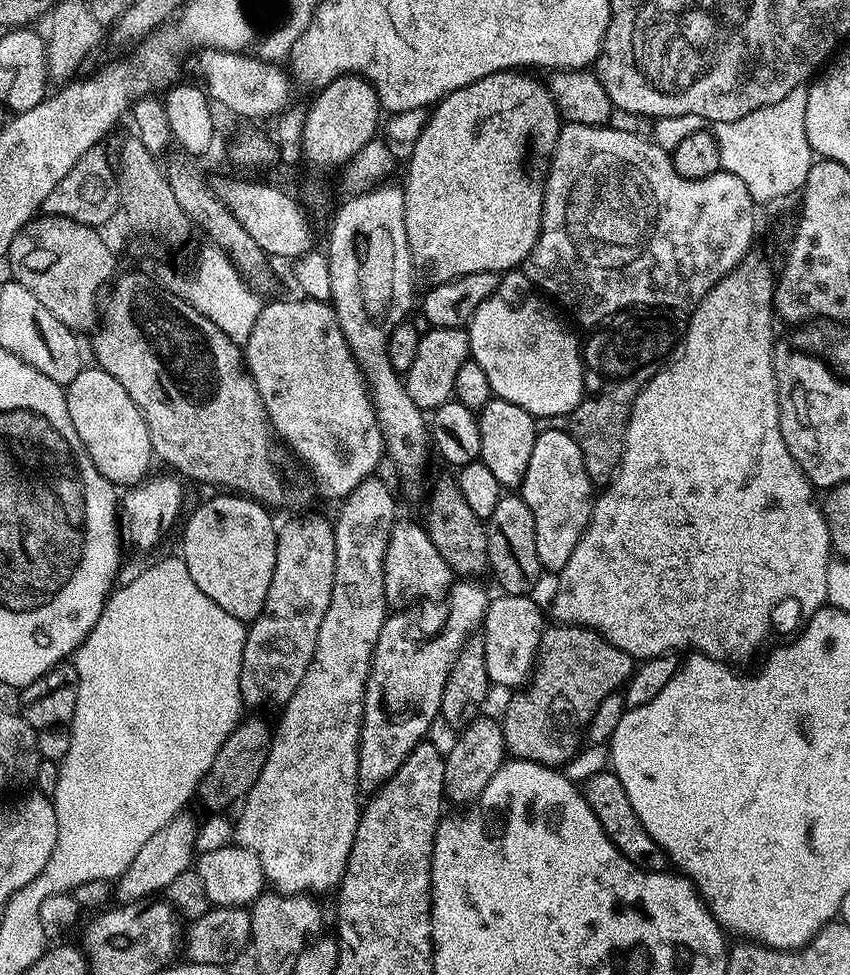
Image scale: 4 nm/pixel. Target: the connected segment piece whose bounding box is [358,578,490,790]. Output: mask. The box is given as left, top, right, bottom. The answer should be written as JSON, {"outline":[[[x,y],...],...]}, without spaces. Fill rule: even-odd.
{"outline":[[[460,578],[455,581],[447,589],[446,597],[448,596],[448,601],[445,602],[444,608],[424,608],[420,606],[409,606],[403,610],[396,610],[391,613],[385,619],[382,630],[378,634],[376,639],[376,645],[372,651],[372,662],[368,665],[368,681],[364,684],[364,699],[362,701],[362,711],[360,713],[360,757],[358,758],[358,784],[361,789],[368,788],[367,790],[375,790],[380,787],[381,784],[386,783],[394,773],[402,766],[402,762],[411,754],[412,751],[416,749],[416,745],[421,743],[425,739],[424,734],[428,730],[428,723],[432,719],[438,716],[441,711],[441,704],[444,698],[444,688],[448,682],[449,672],[453,669],[453,665],[458,659],[458,655],[461,653],[466,641],[481,627],[482,621],[484,619],[484,611],[488,609],[488,601],[490,599],[490,593],[472,578]],[[424,636],[436,636],[433,640],[424,643],[420,649],[415,652],[414,649],[408,648],[412,643],[420,644],[424,640]]]}

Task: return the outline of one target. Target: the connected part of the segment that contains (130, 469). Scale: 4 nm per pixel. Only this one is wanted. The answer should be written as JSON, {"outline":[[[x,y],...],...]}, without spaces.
{"outline":[[[98,366],[91,367],[81,367],[78,378],[66,386],[70,422],[74,422],[74,430],[78,430],[78,438],[82,438],[82,446],[96,469],[113,486],[139,485],[149,475],[148,467],[154,464],[150,430],[146,430],[146,422],[122,382]]]}

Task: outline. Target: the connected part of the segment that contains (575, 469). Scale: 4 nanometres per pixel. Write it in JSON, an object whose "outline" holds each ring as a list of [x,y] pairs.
{"outline":[[[544,430],[537,435],[530,454],[530,466],[526,466],[524,483],[518,492],[534,514],[536,545],[543,554],[545,565],[559,565],[568,560],[574,546],[578,546],[588,521],[592,519],[592,480],[593,477],[584,469],[582,450],[578,450],[578,442],[574,442],[571,431]]]}

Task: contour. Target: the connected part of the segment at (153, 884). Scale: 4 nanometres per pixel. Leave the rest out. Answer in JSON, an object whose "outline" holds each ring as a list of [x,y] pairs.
{"outline":[[[177,814],[164,824],[154,834],[154,838],[150,838],[150,842],[146,842],[146,846],[138,850],[134,862],[130,862],[130,866],[119,876],[114,896],[121,905],[143,901],[145,899],[143,896],[148,896],[151,892],[161,893],[174,878],[178,878],[178,874],[187,872],[193,867],[198,824],[197,821],[194,822],[184,815]]]}

